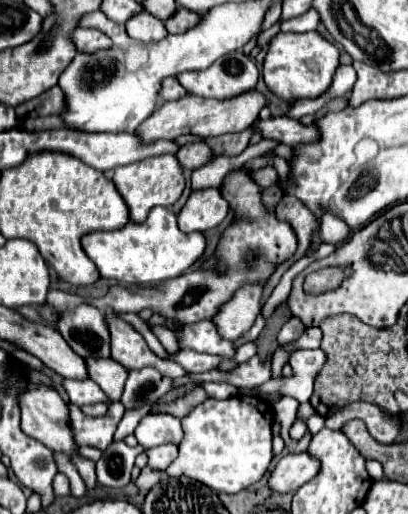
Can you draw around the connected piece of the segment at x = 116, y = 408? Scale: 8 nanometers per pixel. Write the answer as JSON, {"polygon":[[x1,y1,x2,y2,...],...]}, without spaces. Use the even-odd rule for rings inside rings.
{"polygon":[[119,401,109,405,109,411,103,417,87,417,77,405,71,405,71,429,77,445,89,445,97,449,107,449,113,441,119,419,123,417,123,405]]}

